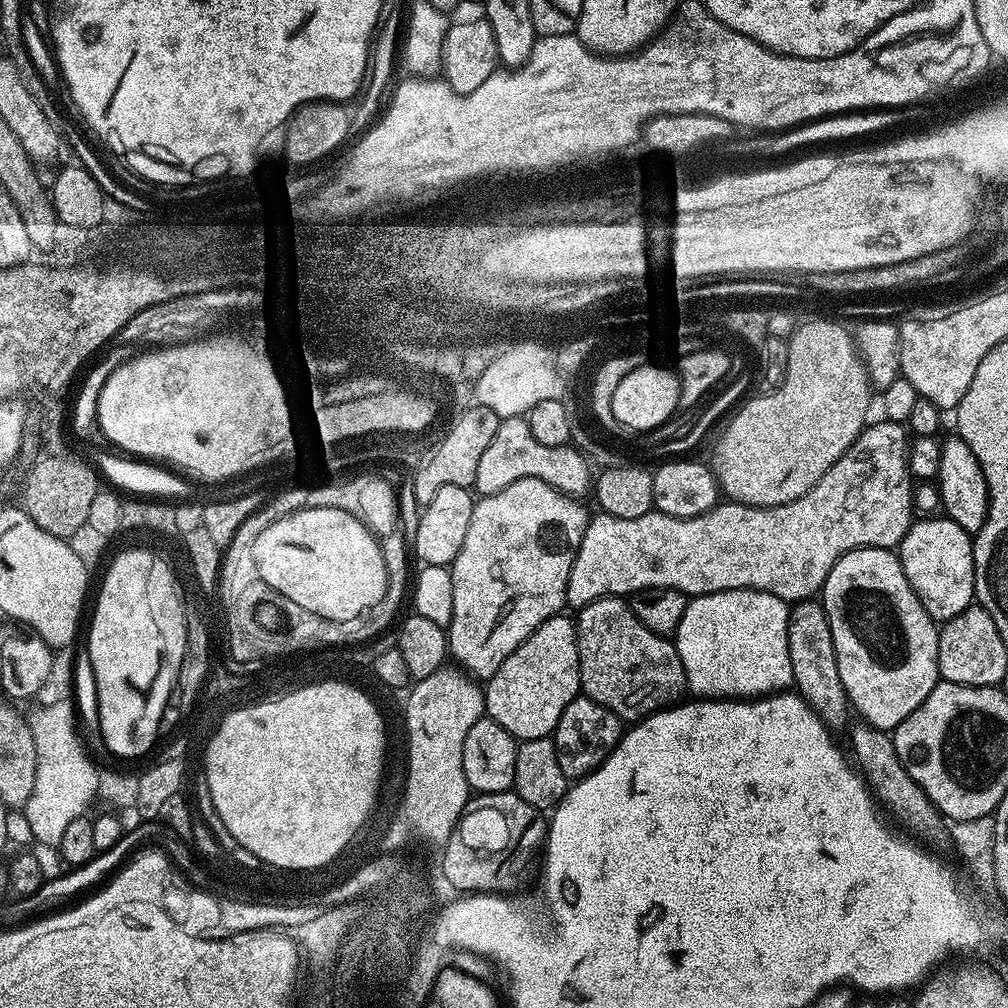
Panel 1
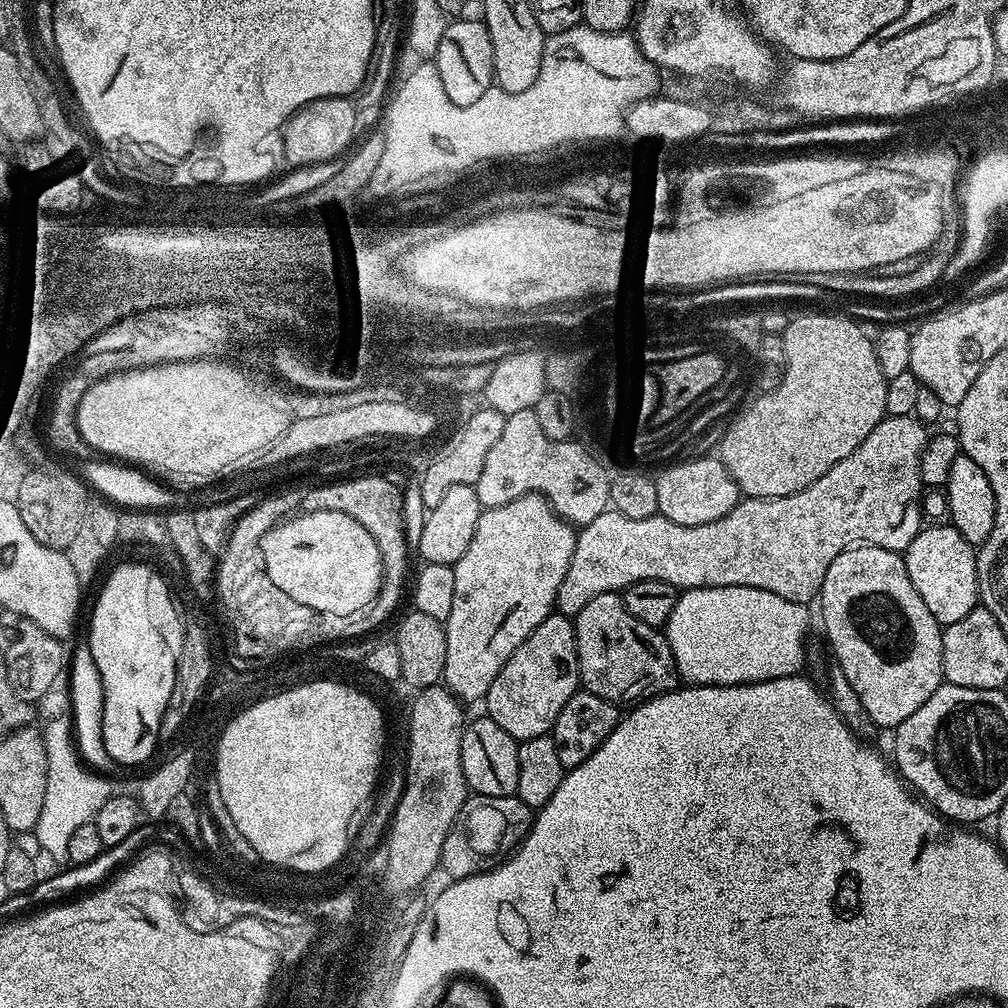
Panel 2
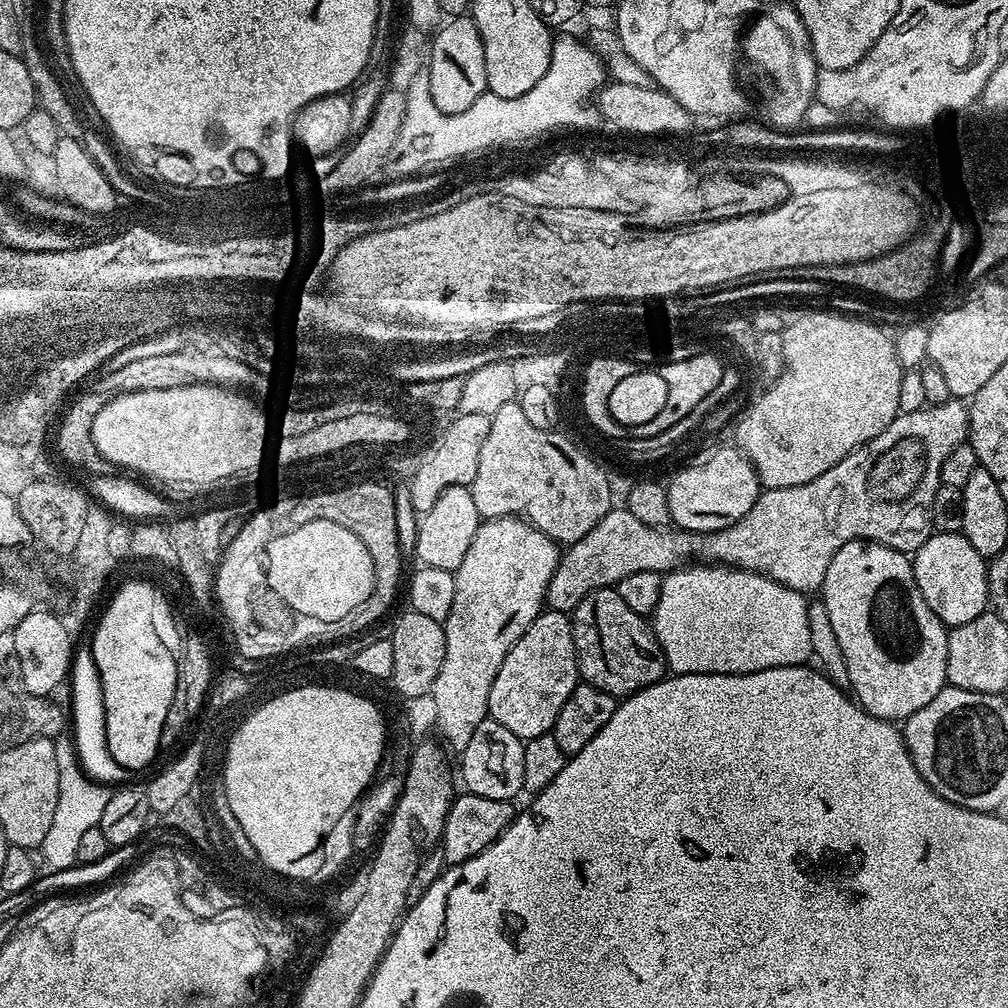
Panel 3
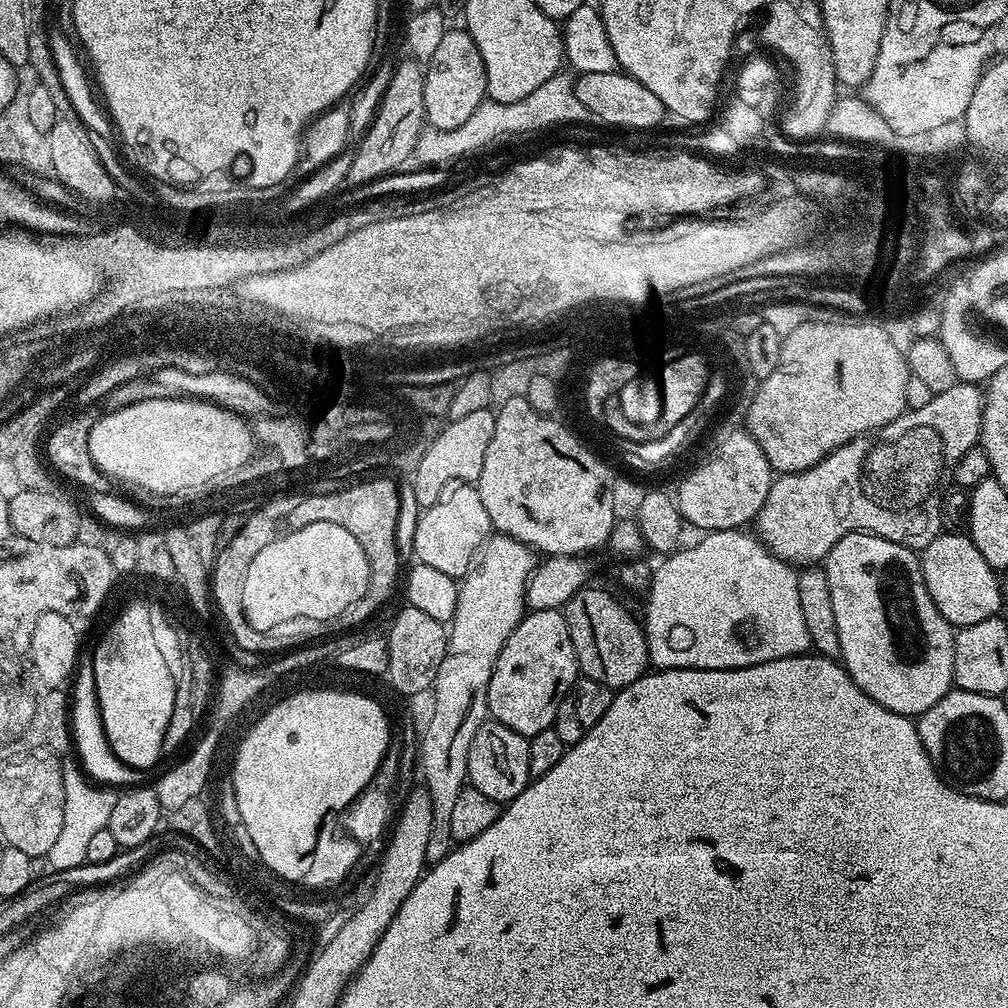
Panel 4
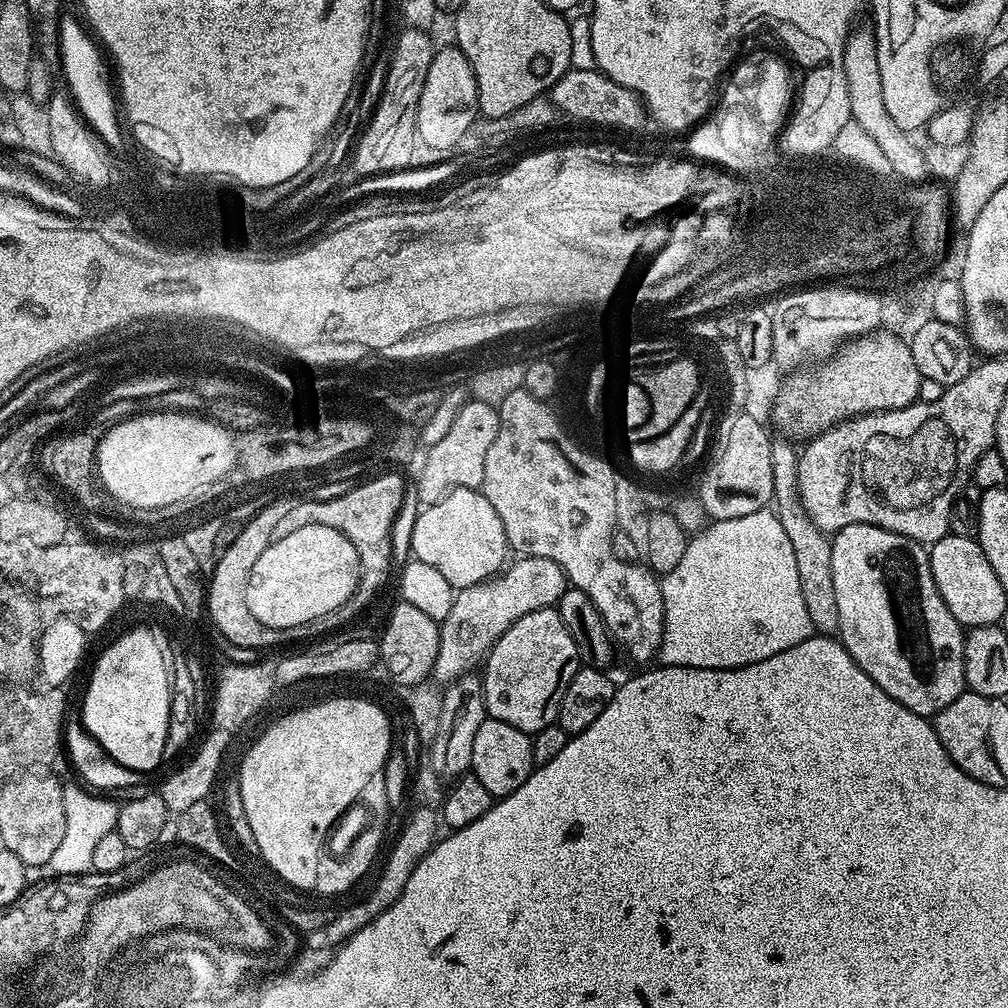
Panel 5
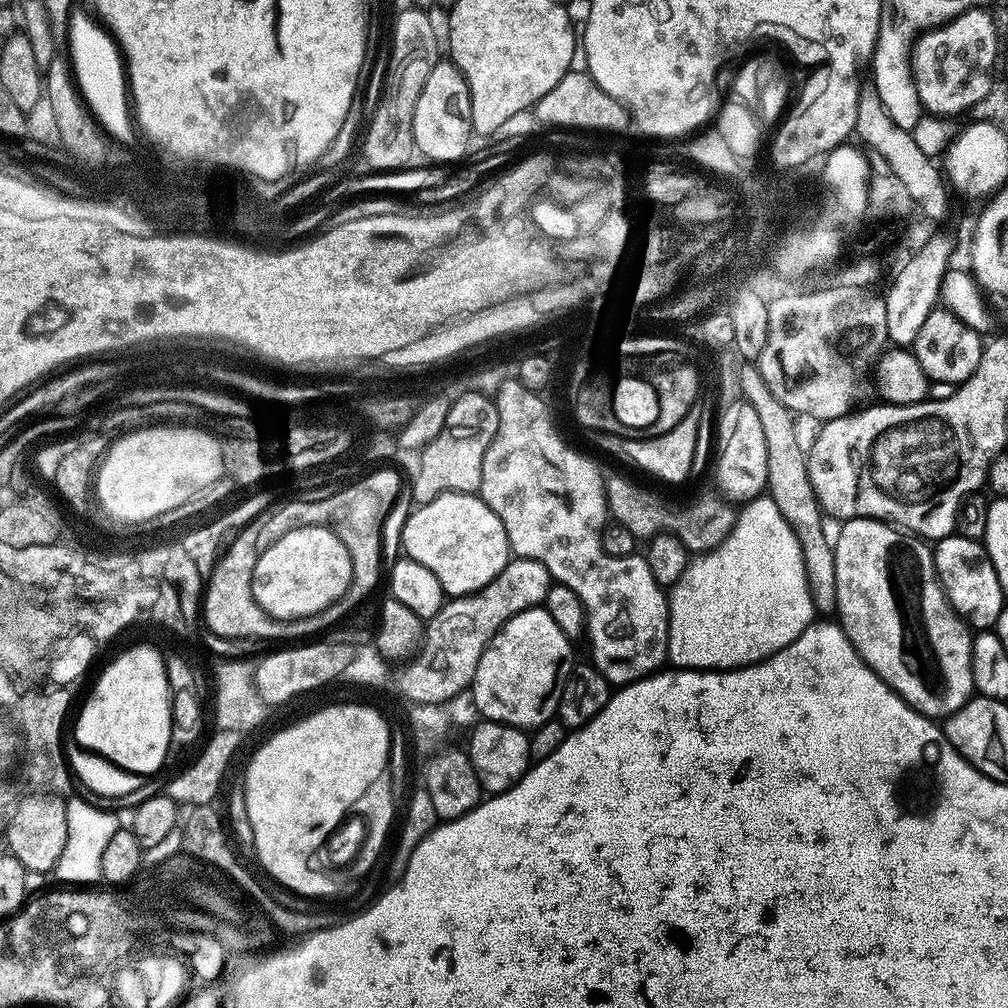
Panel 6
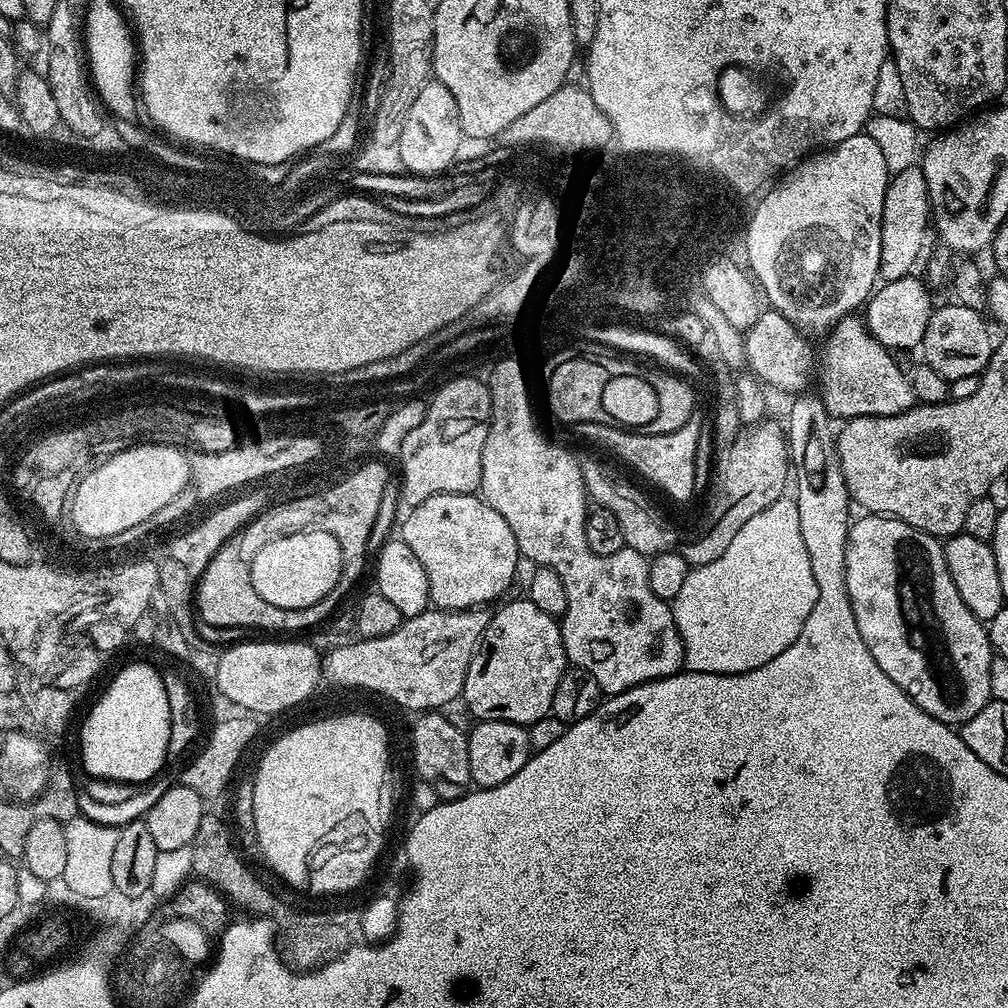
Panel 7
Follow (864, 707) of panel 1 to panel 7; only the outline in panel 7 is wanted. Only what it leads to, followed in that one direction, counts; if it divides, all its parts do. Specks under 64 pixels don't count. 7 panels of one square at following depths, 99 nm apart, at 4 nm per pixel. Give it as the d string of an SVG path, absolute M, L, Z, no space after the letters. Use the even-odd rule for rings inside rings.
M864 514L861 517L861 520L857 524L855 521L848 530L848 544L844 548L844 574L848 598L854 610L854 622L858 622L858 634L862 634L862 642L866 642L866 650L870 650L874 662L878 662L878 666L882 666L886 678L890 678L890 682L897 684L923 712L949 726L965 724L992 699L990 662L994 653L992 643L988 641L988 629L985 621L978 619L970 610L970 606L966 606L966 602L962 602L962 594L958 594L958 586L954 586L954 578L950 578L950 570L946 566L944 544L937 537L931 536L929 532L920 532L917 528L903 524L901 520L891 516Z

